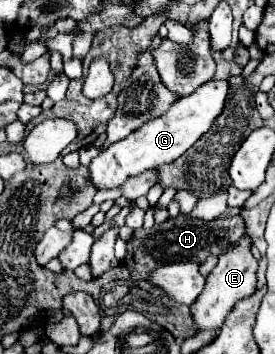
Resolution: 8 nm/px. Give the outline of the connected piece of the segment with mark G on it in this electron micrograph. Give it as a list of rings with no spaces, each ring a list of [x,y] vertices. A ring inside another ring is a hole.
[[[206,81],[200,85],[194,93],[186,97],[178,97],[168,113],[162,117],[142,125],[134,133],[130,133],[126,139],[116,141],[108,149],[100,151],[98,157],[90,163],[90,181],[96,189],[116,189],[124,183],[130,175],[140,175],[148,169],[156,169],[164,163],[176,161],[182,153],[186,153],[204,133],[208,133],[226,105],[228,97],[228,81]]]

